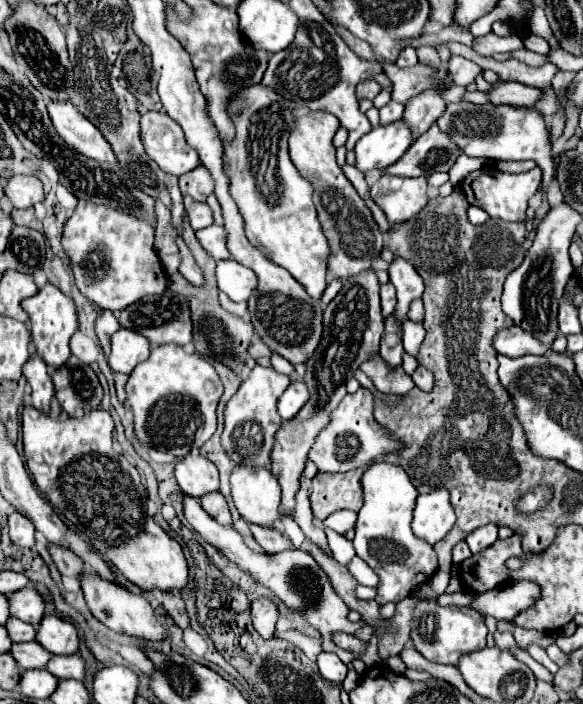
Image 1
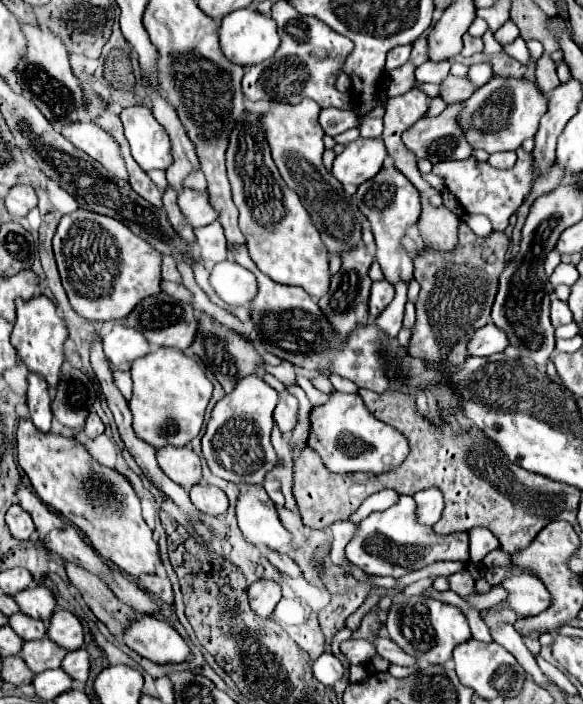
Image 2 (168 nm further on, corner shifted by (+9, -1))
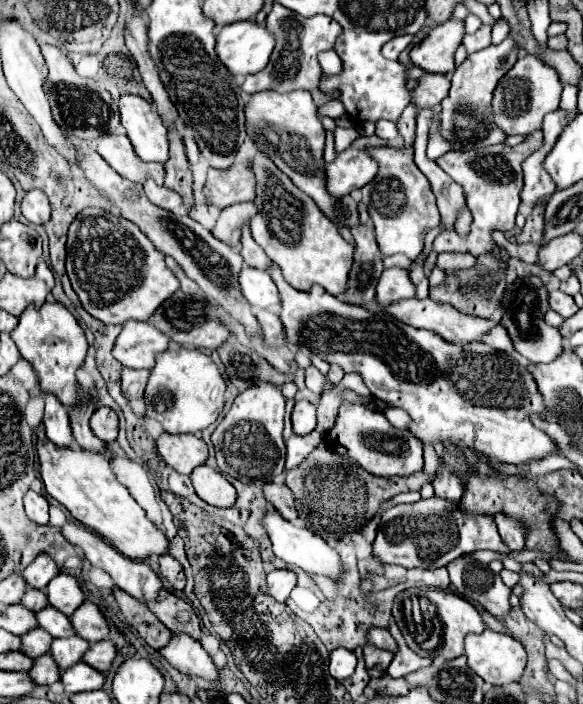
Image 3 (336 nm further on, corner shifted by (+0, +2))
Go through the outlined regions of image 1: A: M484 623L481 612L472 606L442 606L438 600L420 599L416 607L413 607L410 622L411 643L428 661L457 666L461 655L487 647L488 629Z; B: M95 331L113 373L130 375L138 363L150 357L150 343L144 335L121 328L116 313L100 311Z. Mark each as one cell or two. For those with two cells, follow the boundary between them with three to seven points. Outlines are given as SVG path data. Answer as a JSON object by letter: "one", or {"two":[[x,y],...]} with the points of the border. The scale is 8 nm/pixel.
{"A":"one","B":{"two":[[121,328],[110,338],[110,351],[107,358]]}}

